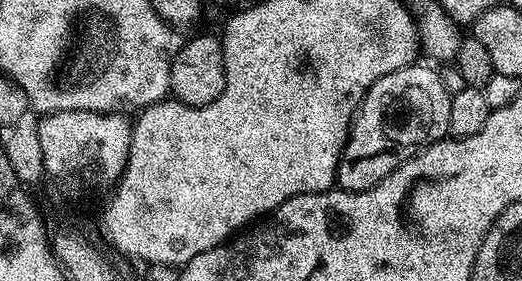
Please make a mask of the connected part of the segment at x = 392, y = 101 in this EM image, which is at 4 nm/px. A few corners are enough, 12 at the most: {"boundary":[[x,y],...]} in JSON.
{"boundary":[[430,64],[379,77],[351,120],[338,188],[372,189],[450,134]]}

